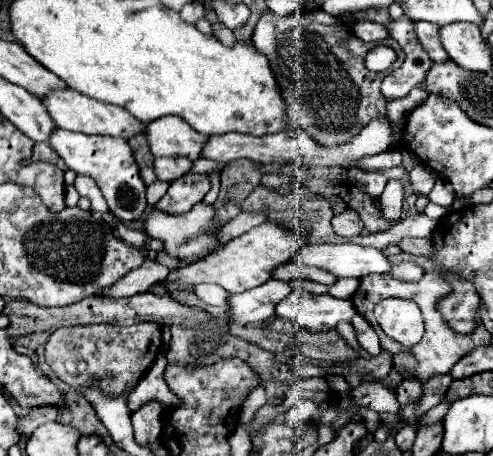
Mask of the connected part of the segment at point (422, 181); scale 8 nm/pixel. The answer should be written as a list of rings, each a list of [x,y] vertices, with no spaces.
[[[416,164],[410,170],[410,184],[414,194],[428,194],[434,188],[436,180],[438,180],[438,174],[434,170],[428,170],[428,166],[424,164]]]

